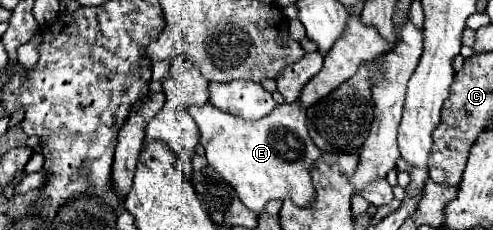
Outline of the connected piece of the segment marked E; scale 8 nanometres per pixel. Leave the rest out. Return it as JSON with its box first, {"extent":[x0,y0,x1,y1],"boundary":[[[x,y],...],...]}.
{"extent":[189,102,321,214],"boundary":[[[297,102],[281,104],[271,114],[259,120],[243,120],[221,112],[213,104],[191,106],[189,114],[199,126],[199,142],[205,148],[209,166],[213,166],[235,188],[239,200],[259,214],[273,198],[291,198],[297,206],[309,206],[315,190],[311,186],[309,168],[319,158],[321,150],[311,142],[305,124],[305,108]]]}

